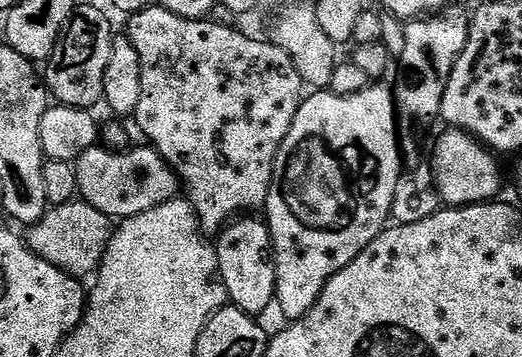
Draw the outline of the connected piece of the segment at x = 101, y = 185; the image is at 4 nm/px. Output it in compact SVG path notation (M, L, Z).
M95 146L84 150L84 154L80 154L77 160L73 161L76 182L78 183L78 196L111 218L125 218L144 214L144 210L152 210L152 206L160 206L165 200L173 200L180 192L178 175L168 167L156 149L143 146L143 148L134 148L131 152L128 151Z

